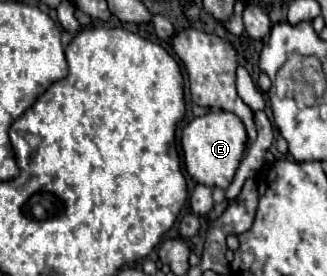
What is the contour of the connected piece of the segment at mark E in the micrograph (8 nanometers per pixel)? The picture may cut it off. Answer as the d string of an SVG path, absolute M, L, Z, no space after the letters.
M210 111L202 117L192 119L182 129L180 139L182 151L184 151L184 165L188 175L202 185L214 187L220 185L220 189L226 189L244 157L246 151L246 129L238 115L230 111Z

